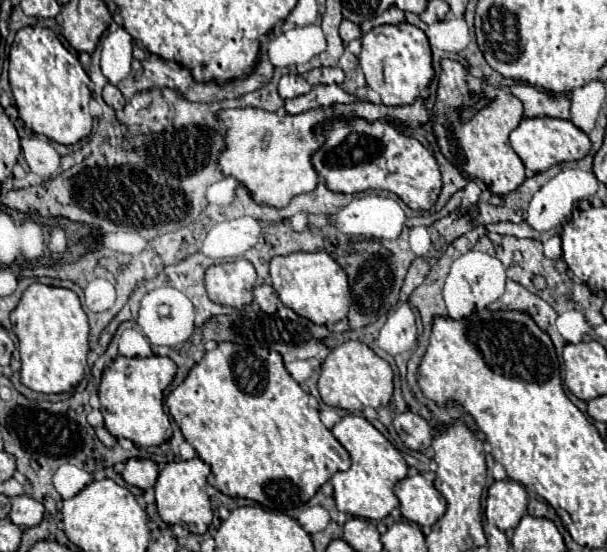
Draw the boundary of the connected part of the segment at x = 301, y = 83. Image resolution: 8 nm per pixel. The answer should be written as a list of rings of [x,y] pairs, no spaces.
[[[287,74],[287,76],[283,76],[279,80],[279,96],[283,100],[289,100],[289,98],[295,98],[295,96],[301,96],[301,94],[307,94],[309,90],[311,90],[311,86],[299,74]]]

